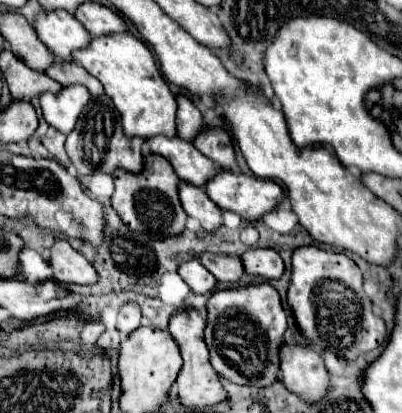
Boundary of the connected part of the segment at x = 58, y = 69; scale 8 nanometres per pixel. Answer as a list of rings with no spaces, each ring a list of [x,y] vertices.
[[[56,59],[54,65],[46,71],[48,77],[52,77],[54,81],[58,81],[60,85],[84,85],[92,95],[102,95],[104,87],[100,87],[100,81],[92,75],[88,75],[88,71],[84,71],[84,67],[80,67],[74,61],[60,61]]]

